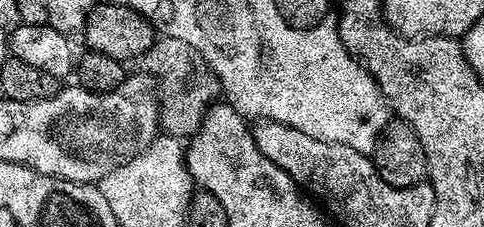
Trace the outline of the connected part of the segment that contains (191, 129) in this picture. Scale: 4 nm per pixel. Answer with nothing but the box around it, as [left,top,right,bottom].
[138,37,221,141]

